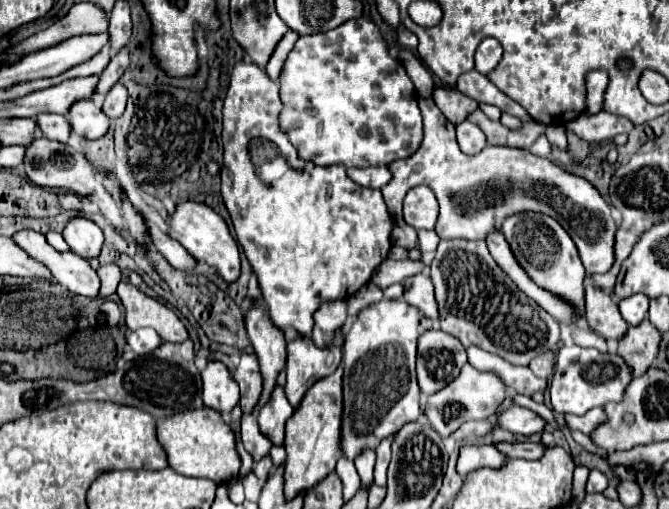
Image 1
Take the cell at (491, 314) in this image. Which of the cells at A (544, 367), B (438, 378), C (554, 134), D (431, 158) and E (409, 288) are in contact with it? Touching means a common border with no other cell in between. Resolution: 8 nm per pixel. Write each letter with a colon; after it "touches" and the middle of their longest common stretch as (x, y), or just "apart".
A: touches (539, 355)
B: touches (452, 335)
C: apart
D: touches (506, 274)
E: touches (434, 295)

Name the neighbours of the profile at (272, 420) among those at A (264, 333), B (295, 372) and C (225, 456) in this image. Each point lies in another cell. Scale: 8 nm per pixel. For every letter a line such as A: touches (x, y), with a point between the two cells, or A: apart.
A: touches (266, 400)
B: touches (288, 398)
C: apart

